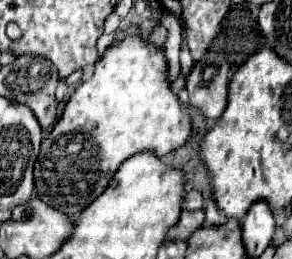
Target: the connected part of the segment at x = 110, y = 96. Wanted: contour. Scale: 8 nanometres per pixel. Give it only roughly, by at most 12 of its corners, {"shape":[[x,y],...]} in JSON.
{"shape":[[111,45],[35,163],[77,217],[139,151],[191,135],[163,49]]}

